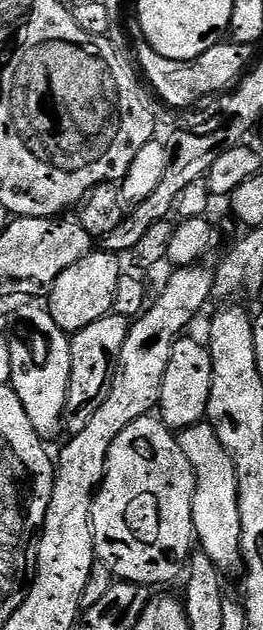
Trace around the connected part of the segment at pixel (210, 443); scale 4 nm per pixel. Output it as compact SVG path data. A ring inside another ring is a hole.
M208 423L192 425L186 429L182 429L176 434L176 438L179 447L183 451L183 455L187 455L187 463L191 463L191 471L195 475L195 495L193 496L193 536L196 544L199 546L200 552L205 553L207 559L211 559L211 563L215 563L215 567L221 569L222 574L240 574L243 566L241 563L241 528L239 527L239 475L235 475L235 463L231 463L231 455L227 455L227 450L223 448L223 443L219 443L219 435L215 435L215 431Z

